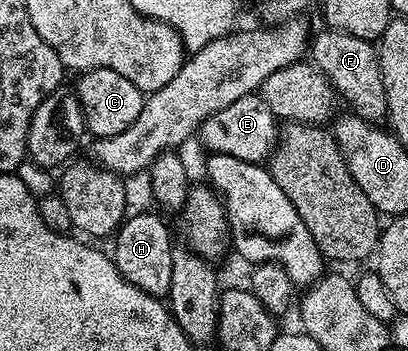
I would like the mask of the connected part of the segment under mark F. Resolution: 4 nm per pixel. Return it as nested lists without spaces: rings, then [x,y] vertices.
[[[321,27],[318,33],[316,30],[312,34],[307,53],[312,64],[332,83],[334,92],[344,104],[345,101],[349,104],[346,106],[352,112],[374,123],[386,120],[389,108],[383,87],[379,49],[374,42],[359,39],[359,35],[347,35],[347,31]]]

